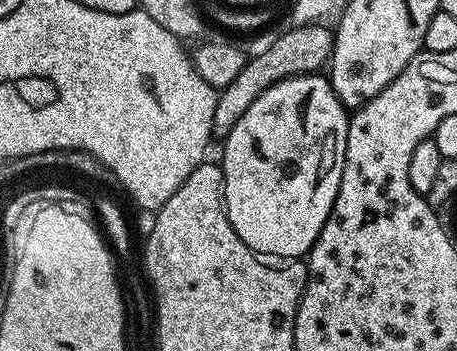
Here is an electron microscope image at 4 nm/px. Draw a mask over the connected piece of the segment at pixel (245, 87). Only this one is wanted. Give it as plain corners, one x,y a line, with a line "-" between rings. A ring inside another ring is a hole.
316,23
287,27
272,45
265,46
256,57
248,56
244,67
237,74
237,79
233,79
224,89
218,90
217,111
213,113
213,134
216,138
225,139
229,131
237,127
237,119
241,119
245,111
249,111
253,99
257,99
257,95
273,87
273,83
290,77
300,77
306,73
319,73
322,65
324,68
330,62
335,35
325,26
326,24

